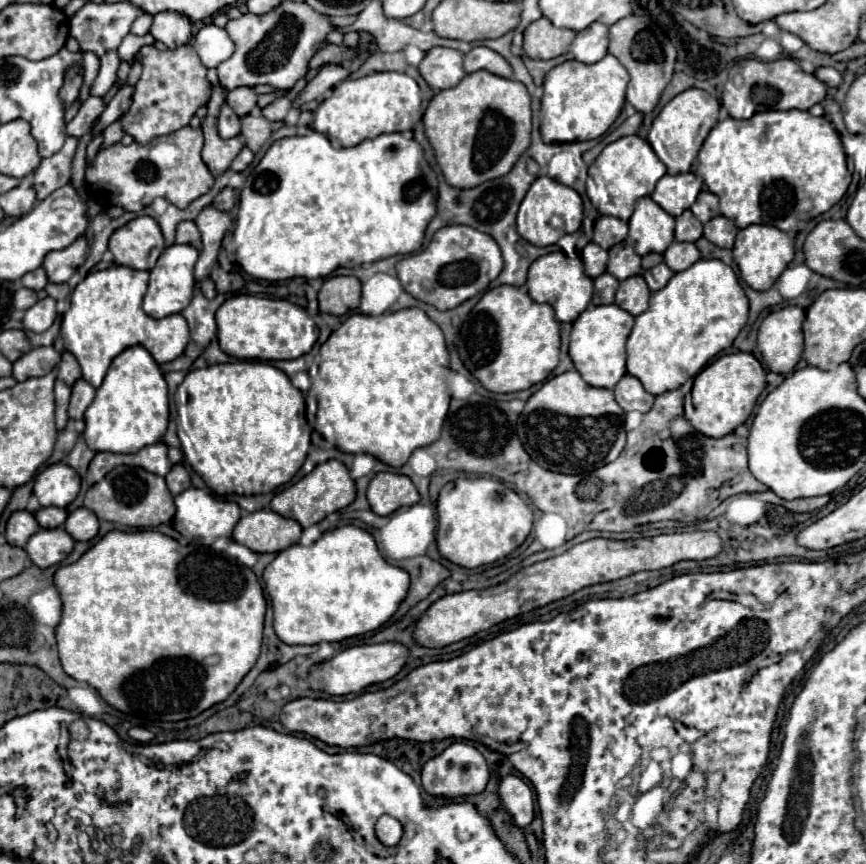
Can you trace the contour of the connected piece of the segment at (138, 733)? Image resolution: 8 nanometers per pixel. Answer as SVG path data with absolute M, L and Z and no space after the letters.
M132 727L132 729L128 731L128 735L130 735L134 741L138 741L138 743L150 743L150 741L156 737L152 731L148 731L148 729L144 729L144 727Z

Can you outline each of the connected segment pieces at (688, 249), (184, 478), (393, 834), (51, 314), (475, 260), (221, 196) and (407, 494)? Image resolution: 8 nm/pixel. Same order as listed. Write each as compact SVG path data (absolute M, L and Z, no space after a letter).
M674 241L664 253L664 263L674 273L688 269L698 259L700 259L700 251L698 251L698 247L694 243L678 243L678 241Z
M176 463L170 469L170 473L166 475L166 483L168 483L168 489L172 495L180 495L182 491L186 491L190 487L190 475L182 463Z
M382 815L376 822L375 832L386 846L398 844L403 835L402 824L390 815Z
M46 297L24 313L22 323L24 323L24 329L42 333L54 323L54 319L56 319L56 301L52 297Z
M446 225L432 237L424 251L408 255L396 263L402 287L416 299L448 311L466 299L482 293L502 271L502 253L494 239L468 225Z
M224 187L216 197L214 197L214 207L216 209L220 209L220 211L230 211L232 207L234 207L234 201L236 201L236 197L234 197L234 189L232 187Z
M378 473L368 485L368 503L376 515L390 515L400 507L408 507L420 501L414 483L406 475Z

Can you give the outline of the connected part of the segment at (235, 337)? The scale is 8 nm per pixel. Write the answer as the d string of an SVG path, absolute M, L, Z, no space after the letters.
M234 295L216 311L216 323L222 351L238 359L298 359L306 355L318 339L318 327L312 317L302 307L286 299Z

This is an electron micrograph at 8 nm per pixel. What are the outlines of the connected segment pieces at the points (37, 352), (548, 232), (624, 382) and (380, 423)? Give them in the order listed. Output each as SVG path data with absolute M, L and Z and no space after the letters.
M36 347L18 361L14 361L14 379L26 381L30 377L44 377L56 367L58 361L60 355L54 347Z
M538 177L520 205L516 217L516 230L520 237L530 241L532 245L546 247L554 245L562 235L574 233L580 227L582 217L582 199L572 187L566 187L550 177Z
M624 375L614 387L614 395L616 403L624 411L640 411L640 413L648 413L656 399L642 387L642 383L634 375Z
M402 309L378 317L352 313L320 347L320 383L316 385L318 413L314 429L344 453L368 453L390 467L402 467L410 453L440 437L449 410L446 375L450 359L440 327L422 309Z

